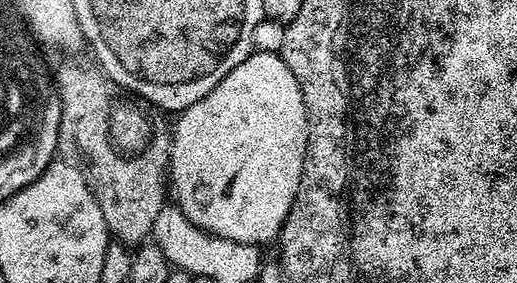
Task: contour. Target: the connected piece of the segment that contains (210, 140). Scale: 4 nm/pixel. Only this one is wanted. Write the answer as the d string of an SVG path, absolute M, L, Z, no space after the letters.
M253 52L238 67L230 71L210 90L198 103L179 110L177 121L172 125L172 159L170 162L170 185L176 188L175 204L184 212L186 219L194 223L202 231L218 235L222 239L230 239L234 243L246 243L264 247L267 241L275 242L284 227L284 220L292 210L294 199L300 190L300 176L304 170L304 156L308 150L308 112L302 99L302 91L298 79L294 79L294 71L286 67L279 53Z

